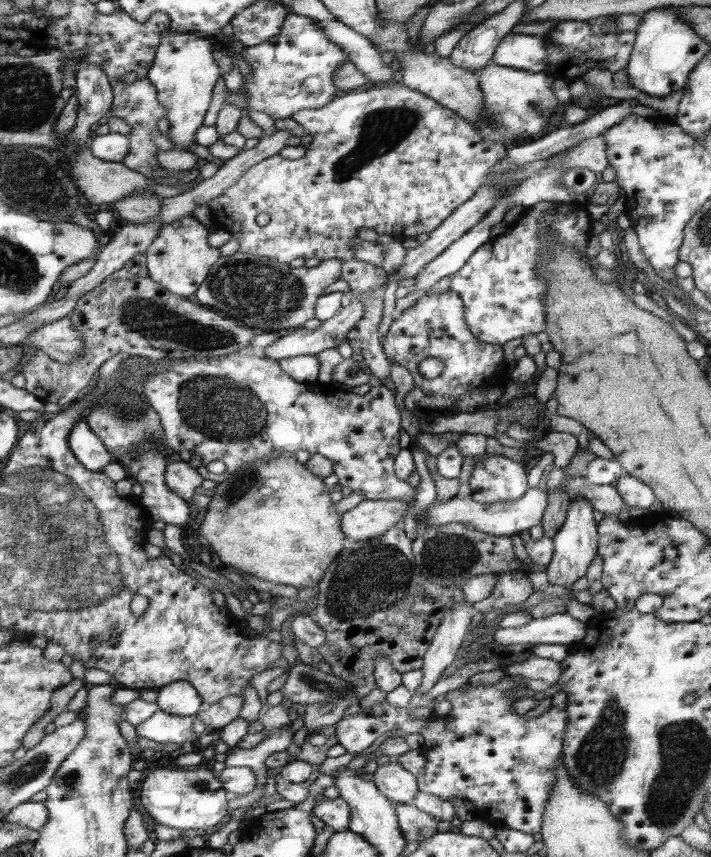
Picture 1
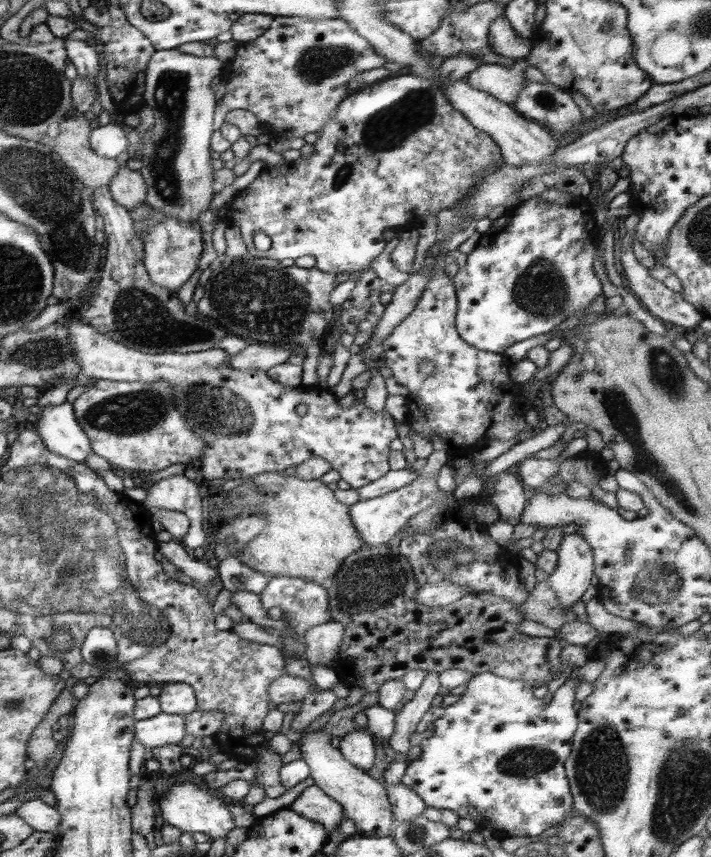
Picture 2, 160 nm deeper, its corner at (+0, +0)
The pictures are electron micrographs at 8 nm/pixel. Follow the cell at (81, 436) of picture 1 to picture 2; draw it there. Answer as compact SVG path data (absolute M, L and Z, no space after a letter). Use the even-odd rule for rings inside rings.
M66 401L43 406L36 428L44 446L58 456L84 463L92 453L90 439L77 424L73 406Z

